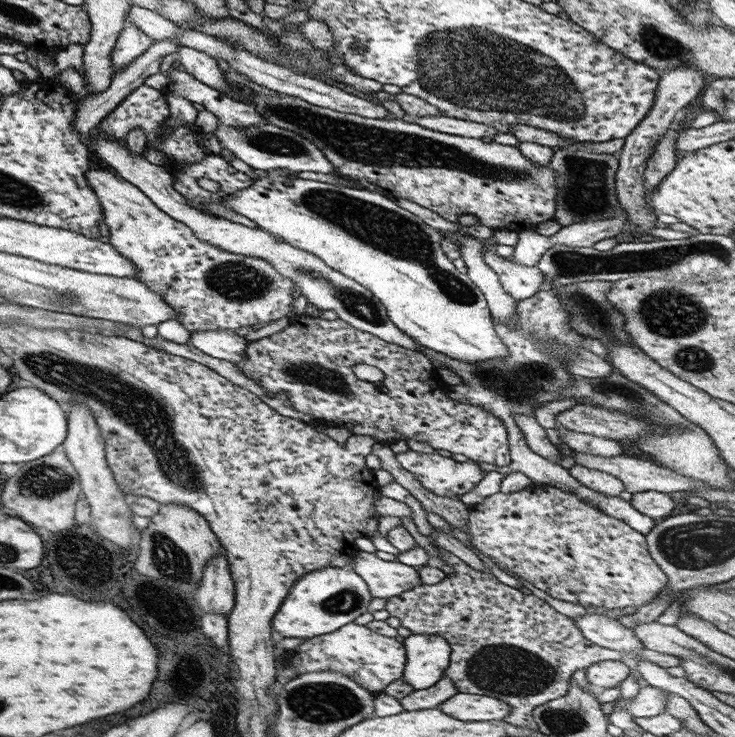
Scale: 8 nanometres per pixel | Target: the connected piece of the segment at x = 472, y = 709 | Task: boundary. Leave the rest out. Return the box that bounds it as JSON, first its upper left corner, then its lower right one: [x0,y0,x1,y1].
[439,693,509,721]

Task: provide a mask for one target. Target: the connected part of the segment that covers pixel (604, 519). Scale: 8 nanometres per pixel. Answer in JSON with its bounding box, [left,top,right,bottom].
[467,482,667,610]

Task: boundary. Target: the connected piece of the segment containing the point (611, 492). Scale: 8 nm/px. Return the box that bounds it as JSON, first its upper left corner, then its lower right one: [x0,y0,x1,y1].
[567,464,624,496]

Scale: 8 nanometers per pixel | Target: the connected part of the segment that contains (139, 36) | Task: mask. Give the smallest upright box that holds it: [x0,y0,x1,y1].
[111,23,151,72]

